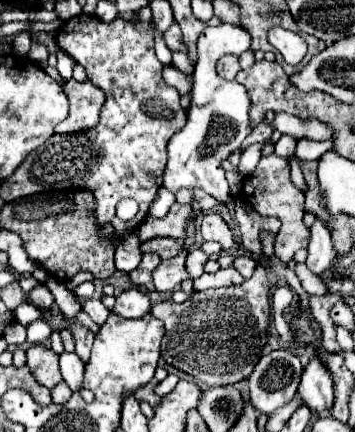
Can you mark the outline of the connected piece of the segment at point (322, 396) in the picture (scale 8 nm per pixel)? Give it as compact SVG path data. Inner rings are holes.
M312 358L308 366L304 368L300 386L298 386L298 398L318 414L324 414L332 410L334 406L334 388L330 372L318 362L318 358Z

